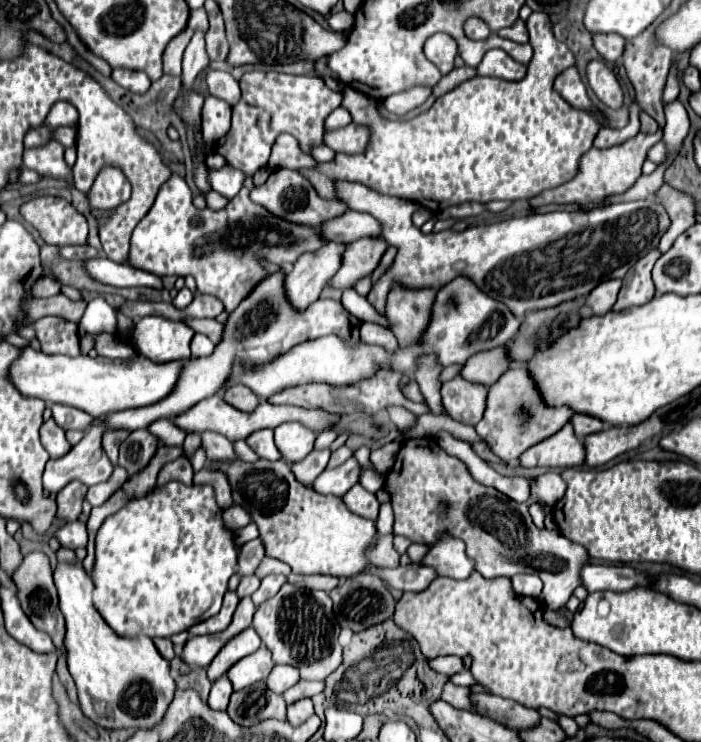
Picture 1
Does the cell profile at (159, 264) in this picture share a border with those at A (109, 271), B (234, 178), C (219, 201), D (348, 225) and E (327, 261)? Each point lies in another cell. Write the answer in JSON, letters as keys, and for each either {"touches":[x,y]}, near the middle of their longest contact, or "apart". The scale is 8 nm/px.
{"A":{"touches":[143,269]},"B":{"touches":[235,194]},"C":{"touches":[218,209]},"D":{"touches":[319,234]},"E":{"touches":[308,251]}}

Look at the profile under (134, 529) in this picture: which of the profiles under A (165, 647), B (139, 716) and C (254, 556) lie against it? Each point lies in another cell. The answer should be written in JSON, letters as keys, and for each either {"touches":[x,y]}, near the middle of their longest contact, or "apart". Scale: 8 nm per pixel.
{"A":{"touches":[162,636]},"B":{"touches":[105,620]},"C":{"touches":[236,559]}}

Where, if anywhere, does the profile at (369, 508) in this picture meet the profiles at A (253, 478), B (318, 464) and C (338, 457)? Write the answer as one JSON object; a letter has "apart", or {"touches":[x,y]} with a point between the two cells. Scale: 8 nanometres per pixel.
{"A":{"touches":[353,512]},"B":"apart","C":"apart"}

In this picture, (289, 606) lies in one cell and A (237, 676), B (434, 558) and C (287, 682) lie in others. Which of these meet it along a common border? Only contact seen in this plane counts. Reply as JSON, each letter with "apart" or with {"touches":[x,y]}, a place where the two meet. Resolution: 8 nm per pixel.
{"A":{"touches":[270,654]},"B":"apart","C":{"touches":[291,666]}}

